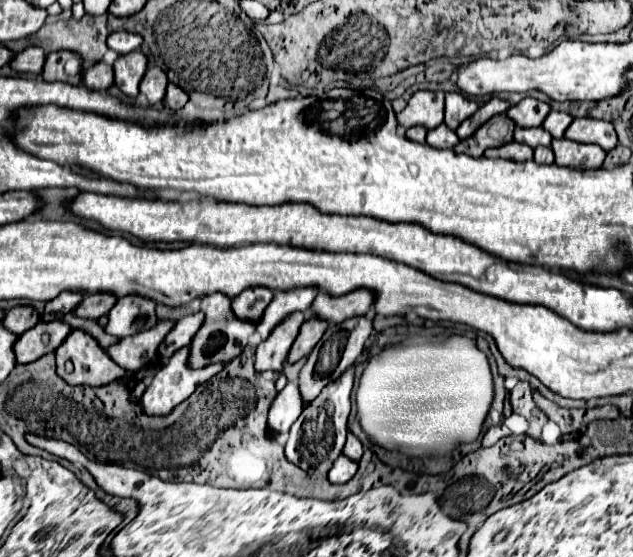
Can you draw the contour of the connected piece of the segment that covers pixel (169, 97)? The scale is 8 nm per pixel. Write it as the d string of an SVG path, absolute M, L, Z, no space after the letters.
M169 84L167 86L167 92L165 92L165 100L163 104L169 108L169 110L181 110L185 104L187 104L187 94L183 90L179 90L179 86L175 84Z

